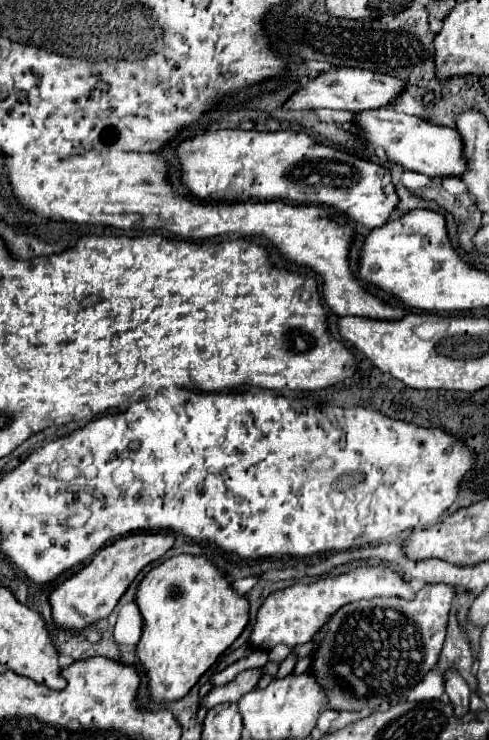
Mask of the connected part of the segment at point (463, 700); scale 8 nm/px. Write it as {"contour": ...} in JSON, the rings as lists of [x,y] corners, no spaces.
{"contour":[[[447,672],[445,694],[449,696],[457,716],[463,716],[463,714],[469,712],[469,694],[471,694],[471,690],[469,690],[467,682],[459,676],[459,672]]]}

